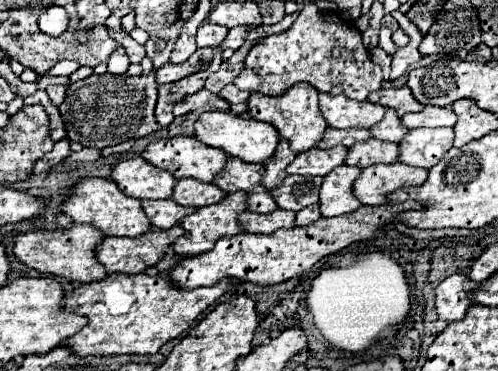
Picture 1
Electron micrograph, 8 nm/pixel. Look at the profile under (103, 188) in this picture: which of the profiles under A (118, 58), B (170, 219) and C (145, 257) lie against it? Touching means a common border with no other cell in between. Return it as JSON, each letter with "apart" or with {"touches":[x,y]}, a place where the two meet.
{"A":"apart","B":{"touches":[145,213]},"C":{"touches":[128,236]}}

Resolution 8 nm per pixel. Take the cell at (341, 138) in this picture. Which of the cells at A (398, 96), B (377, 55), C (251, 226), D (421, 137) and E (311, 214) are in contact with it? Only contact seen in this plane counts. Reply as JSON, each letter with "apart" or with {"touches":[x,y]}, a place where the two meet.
{"A":"apart","B":"apart","C":"apart","D":"apart","E":"apart"}

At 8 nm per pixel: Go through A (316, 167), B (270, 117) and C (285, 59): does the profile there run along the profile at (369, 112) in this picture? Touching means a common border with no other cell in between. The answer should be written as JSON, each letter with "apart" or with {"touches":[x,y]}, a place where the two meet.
{"A":"apart","B":{"touches":[320,110]},"C":{"touches":[343,94]}}

